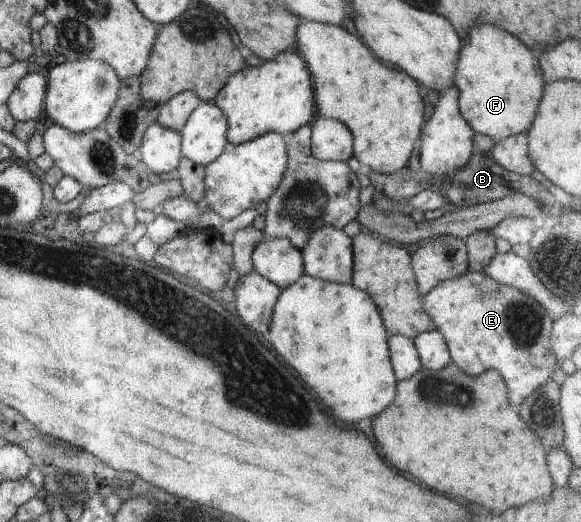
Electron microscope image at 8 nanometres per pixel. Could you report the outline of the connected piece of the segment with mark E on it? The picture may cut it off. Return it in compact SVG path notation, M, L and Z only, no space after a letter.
M469 269L457 278L445 279L421 300L446 340L451 360L469 376L487 368L497 370L507 384L509 404L515 408L559 368L549 342L552 316L532 296L497 282L483 270Z

